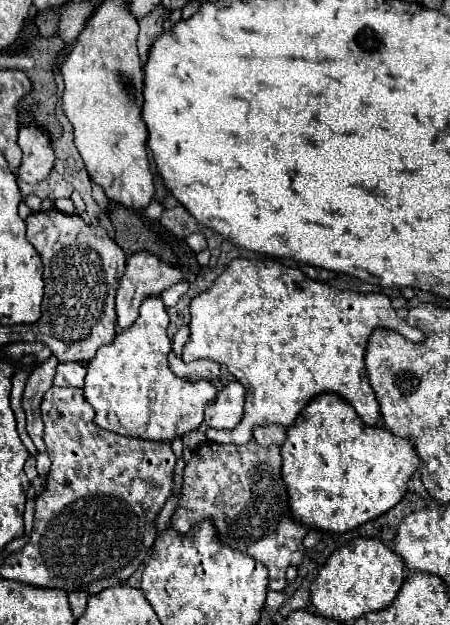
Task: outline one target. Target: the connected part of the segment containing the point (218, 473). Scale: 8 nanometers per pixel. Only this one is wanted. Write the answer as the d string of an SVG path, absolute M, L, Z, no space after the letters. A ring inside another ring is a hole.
M255 438L241 446L203 442L185 466L183 496L171 516L171 526L181 534L195 522L213 518L223 544L237 548L267 566L271 590L283 590L287 586L287 566L299 566L303 562L303 538L309 532L309 526L303 526L291 514L281 464L279 446L263 448Z

